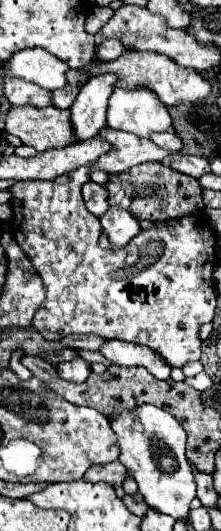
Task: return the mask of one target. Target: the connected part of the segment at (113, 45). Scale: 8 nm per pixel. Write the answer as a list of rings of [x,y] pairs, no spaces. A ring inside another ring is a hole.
[[[107,39],[103,45],[97,47],[97,53],[103,61],[113,61],[117,59],[127,47],[121,43],[121,39]]]

